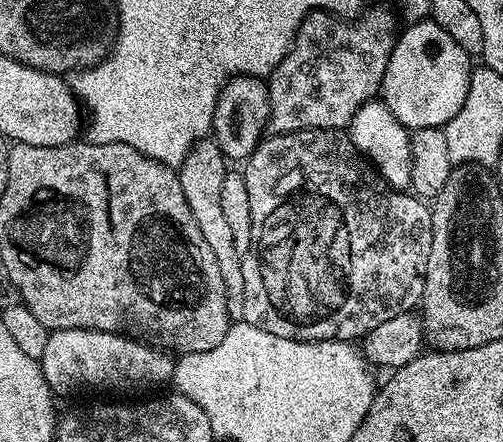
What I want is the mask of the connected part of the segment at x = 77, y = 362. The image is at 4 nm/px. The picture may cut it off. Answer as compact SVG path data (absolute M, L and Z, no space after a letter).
M57 329L48 332L41 364L45 379L55 395L139 393L142 389L155 389L165 384L177 373L172 354L131 337L122 337L119 333L102 333L92 329Z

